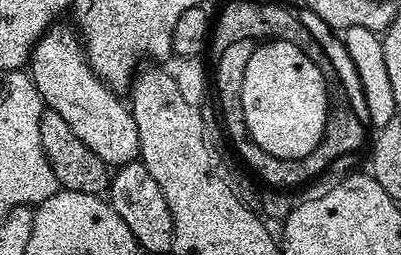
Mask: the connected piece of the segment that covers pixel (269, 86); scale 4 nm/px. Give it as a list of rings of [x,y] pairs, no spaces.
[[[273,39],[263,41],[252,50],[249,66],[245,69],[243,82],[243,116],[247,126],[247,134],[265,153],[273,153],[273,157],[282,159],[300,159],[305,153],[313,153],[317,145],[323,140],[323,130],[327,124],[329,110],[329,84],[327,79],[309,61],[305,53],[301,53],[298,43]]]

